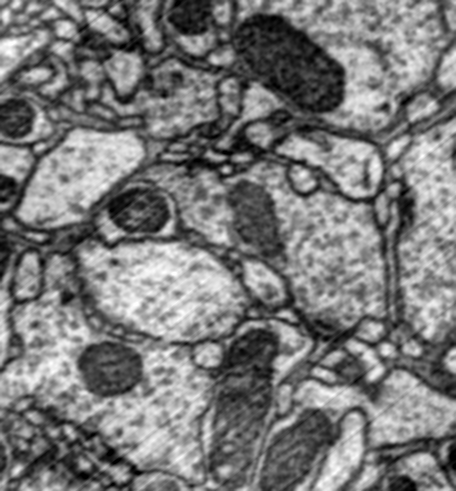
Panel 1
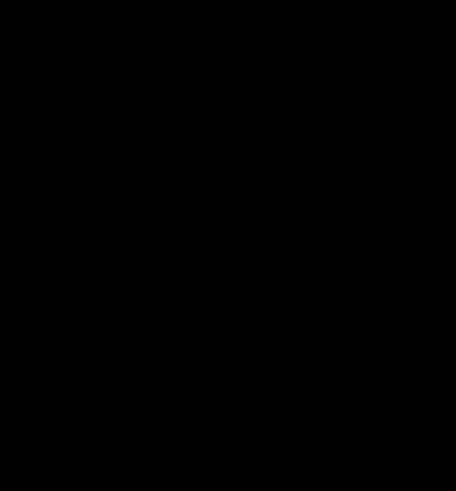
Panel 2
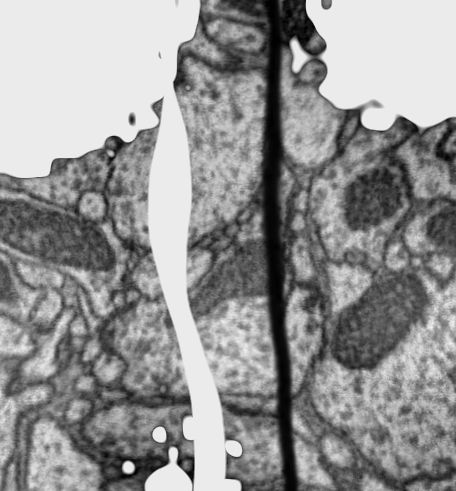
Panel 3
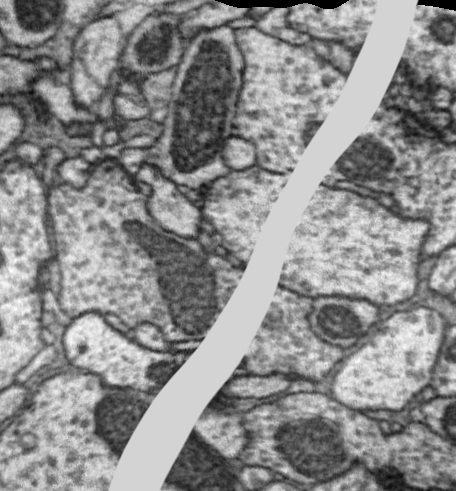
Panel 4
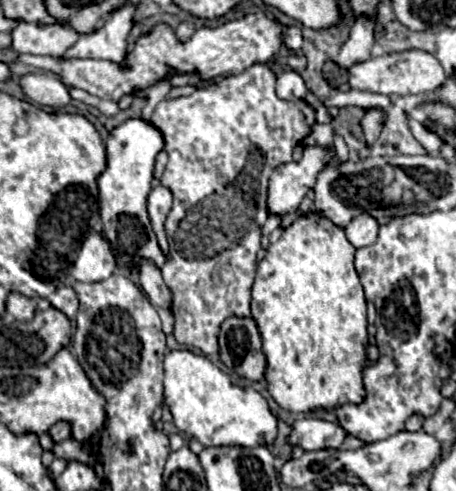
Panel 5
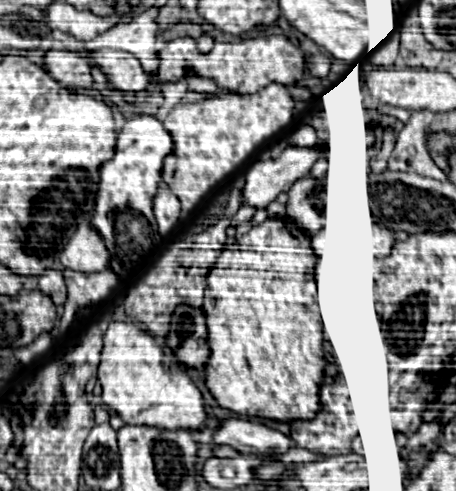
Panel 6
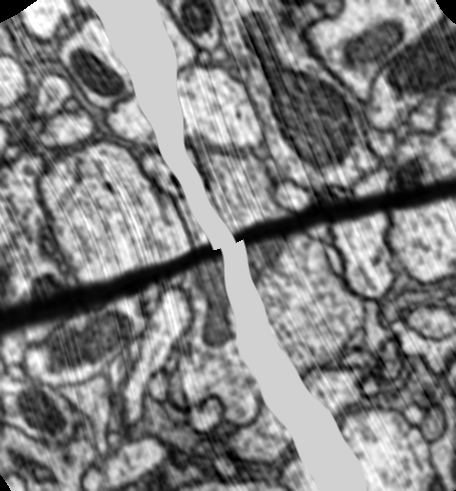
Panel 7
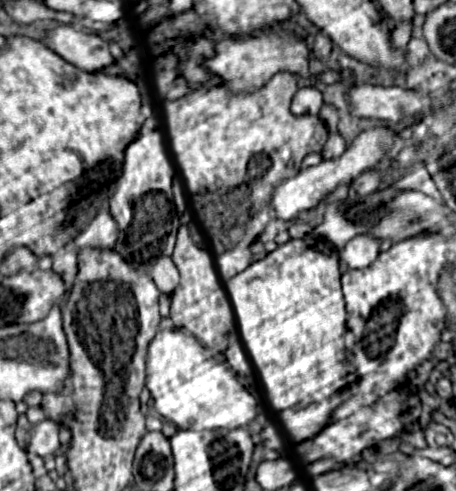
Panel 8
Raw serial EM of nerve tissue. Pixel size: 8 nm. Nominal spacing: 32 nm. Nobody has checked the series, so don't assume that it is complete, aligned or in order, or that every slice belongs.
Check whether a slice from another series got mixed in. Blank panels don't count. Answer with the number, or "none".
none

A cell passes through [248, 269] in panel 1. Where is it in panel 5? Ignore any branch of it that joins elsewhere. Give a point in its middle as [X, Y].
[292, 180]

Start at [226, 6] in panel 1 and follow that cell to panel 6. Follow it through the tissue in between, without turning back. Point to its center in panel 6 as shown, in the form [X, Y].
[5, 281]

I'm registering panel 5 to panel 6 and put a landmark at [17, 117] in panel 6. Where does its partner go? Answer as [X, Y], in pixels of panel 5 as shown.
[2, 146]

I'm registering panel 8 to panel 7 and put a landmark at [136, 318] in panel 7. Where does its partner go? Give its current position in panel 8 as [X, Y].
[327, 212]

